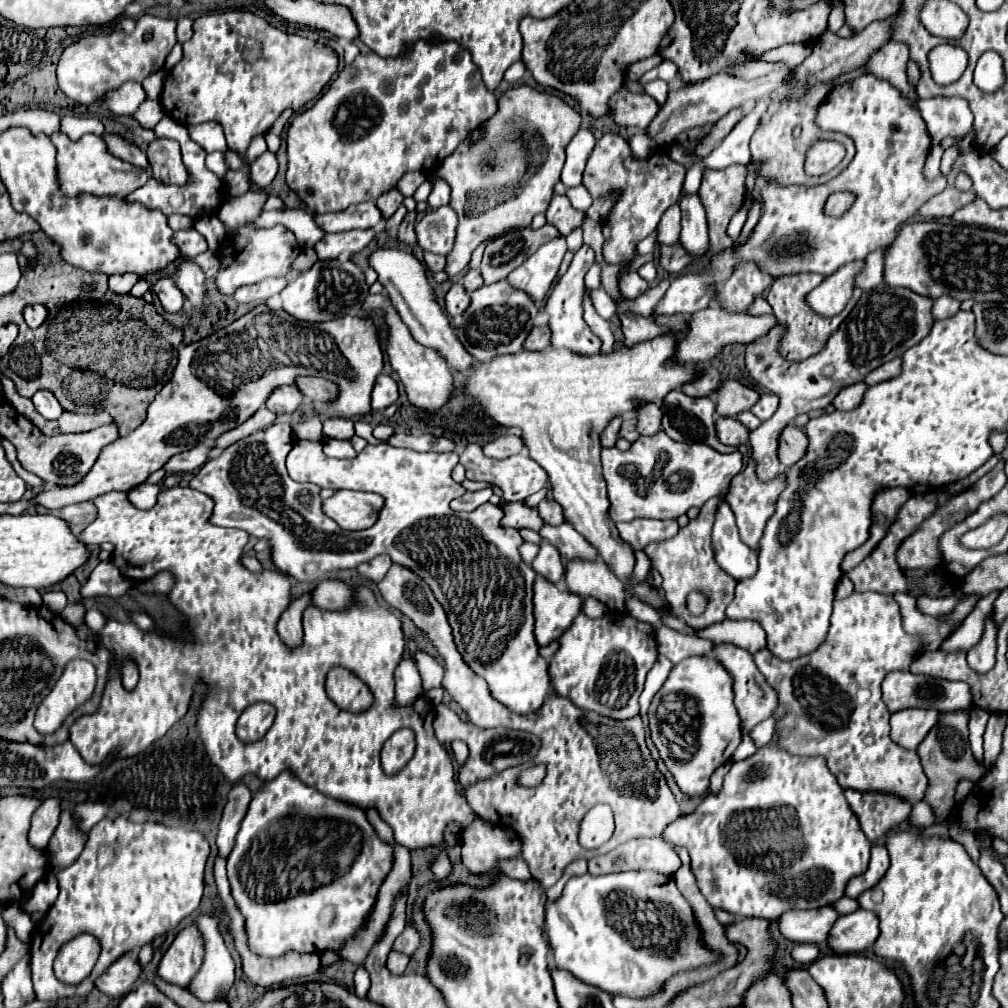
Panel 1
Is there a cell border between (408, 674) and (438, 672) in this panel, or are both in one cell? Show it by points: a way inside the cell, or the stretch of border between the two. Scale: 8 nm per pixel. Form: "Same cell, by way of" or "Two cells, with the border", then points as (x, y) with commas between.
Two cells, with the border (413, 658), (417, 665), (418, 671), (420, 672), (420, 677), (422, 678), (422, 685), (425, 689), (425, 692)

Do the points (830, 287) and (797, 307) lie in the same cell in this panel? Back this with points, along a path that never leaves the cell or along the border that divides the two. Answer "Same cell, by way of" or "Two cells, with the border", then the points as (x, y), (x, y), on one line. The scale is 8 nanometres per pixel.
Two cells, with the border (825, 278), (806, 297), (811, 310), (814, 310), (818, 315), (833, 317), (834, 315), (839, 315), (850, 301)

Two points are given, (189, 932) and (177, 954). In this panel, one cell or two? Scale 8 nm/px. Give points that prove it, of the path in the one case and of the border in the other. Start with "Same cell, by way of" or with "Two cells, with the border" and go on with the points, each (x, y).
Same cell, by way of (183, 959)

